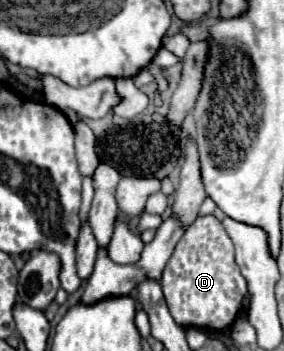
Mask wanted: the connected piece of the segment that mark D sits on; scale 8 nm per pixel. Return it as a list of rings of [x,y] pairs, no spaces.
[[[214,214],[198,216],[184,232],[172,260],[162,272],[162,292],[168,310],[178,326],[196,326],[206,330],[226,330],[238,318],[244,296],[248,294],[248,282],[236,268],[232,240],[224,232],[224,226]]]

